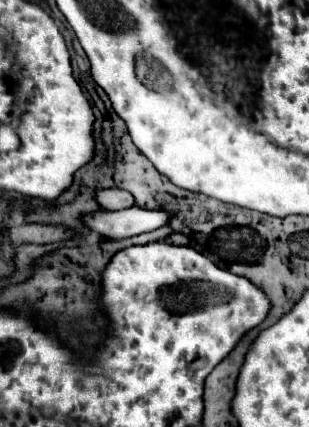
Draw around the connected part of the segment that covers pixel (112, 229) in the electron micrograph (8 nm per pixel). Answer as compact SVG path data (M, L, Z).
M126 208L118 212L96 212L90 216L84 216L84 222L92 228L92 232L108 236L112 240L138 236L142 232L152 232L162 226L166 226L172 218L172 212L168 210L146 210L146 208Z

